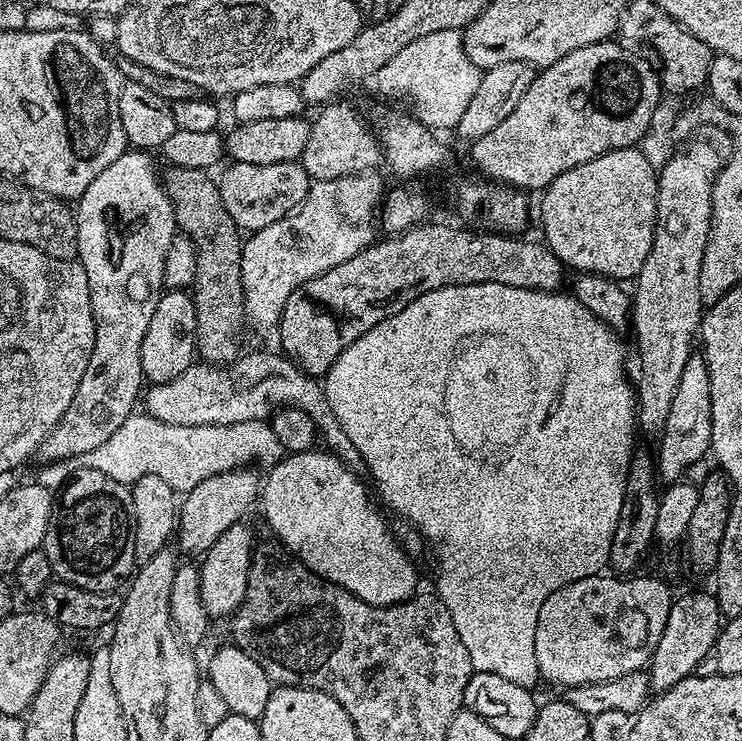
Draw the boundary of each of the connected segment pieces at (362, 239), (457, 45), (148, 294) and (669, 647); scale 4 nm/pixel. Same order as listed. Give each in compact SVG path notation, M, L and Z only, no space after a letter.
M375 171L359 172L346 178L330 178L309 183L308 193L299 208L278 222L270 222L262 230L251 233L243 241L241 250L241 274L244 287L244 304L249 321L272 329L279 325L280 315L284 309L286 298L298 290L310 278L318 278L318 274L326 274L326 270L334 270L334 266L346 262L346 258L354 258L369 244L377 239L378 213L381 211L386 195L384 180Z
M438 30L437 33L423 35L404 46L398 54L394 54L389 62L376 75L379 90L386 96L408 98L414 106L413 113L428 128L436 132L455 129L467 109L468 103L474 98L481 82L483 69L475 66L474 62L465 54L464 38L461 31Z
M125 150L118 159L110 162L110 166L106 166L106 170L102 170L102 174L98 174L98 178L94 178L94 182L90 182L90 186L86 186L86 190L80 195L78 203L75 205L78 259L80 265L86 270L86 278L90 286L90 302L92 303L92 313L94 314L96 337L94 338L94 350L90 354L90 362L86 366L86 374L82 374L82 382L78 382L78 390L74 390L74 398L70 402L70 406L66 408L66 414L62 414L62 418L58 422L56 429L40 444L38 456L39 459L42 458L41 461L55 462L57 460L66 460L70 462L75 456L84 457L90 450L96 449L97 446L102 446L102 442L106 442L106 438L110 438L110 434L114 434L114 430L118 430L118 426L122 426L122 422L126 422L126 418L133 415L135 408L132 407L138 404L138 401L141 399L142 389L146 384L144 371L142 370L142 358L140 357L142 338L146 338L146 326L150 326L150 318L154 318L154 310L164 288L166 250L170 246L172 239L178 234L174 206L171 204L161 177L158 174L156 177L155 162L148 156L151 155L144 150Z
M711 591L677 595L670 606L670 614L666 614L666 626L662 630L662 638L658 638L658 646L654 646L654 654L646 665L652 692L662 693L682 678L693 675L699 669L696 667L707 656L709 659L713 655L721 627L720 607Z

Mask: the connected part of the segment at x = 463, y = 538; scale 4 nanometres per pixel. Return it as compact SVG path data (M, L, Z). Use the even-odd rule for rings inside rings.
M494 282L430 290L430 294L414 298L406 310L398 310L396 316L378 322L378 326L366 330L362 338L350 342L322 380L330 406L342 422L342 430L346 430L358 454L362 454L374 488L376 483L378 496L380 491L379 499L392 504L400 518L419 530L431 547L432 544L436 547L440 573L436 576L434 592L459 625L458 638L462 638L462 646L466 646L470 654L473 669L499 674L529 690L540 678L534 634L542 602L546 602L554 590L562 590L562 586L587 576L595 576L609 563L611 542L614 541L614 530L626 492L628 467L634 455L632 431L635 433L638 428L634 384L624 373L624 344L620 341L623 339L590 314L590 310L586 310L575 296L560 295L564 294L518 290L518 286L498 286ZM612 460L624 462L612 468Z

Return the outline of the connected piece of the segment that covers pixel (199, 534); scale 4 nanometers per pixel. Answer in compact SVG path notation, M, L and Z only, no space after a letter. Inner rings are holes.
M251 467L232 468L229 472L215 472L210 478L198 482L194 490L183 493L178 504L178 523L174 533L175 539L180 539L179 551L185 552L185 557L200 558L205 552L230 530L230 526L241 523L244 515L252 508L252 503L262 496L262 476Z

